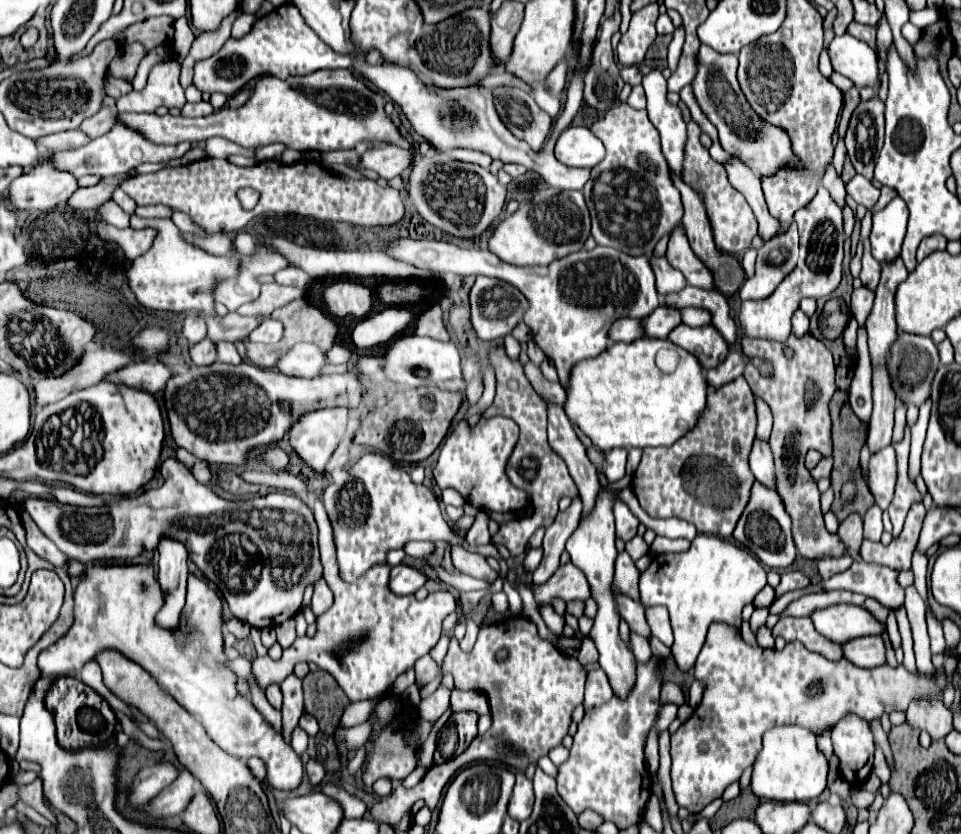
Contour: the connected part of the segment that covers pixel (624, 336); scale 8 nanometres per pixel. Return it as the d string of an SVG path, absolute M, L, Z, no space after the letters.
M618 319L612 327L610 327L610 339L612 341L624 341L624 343L632 343L634 339L644 337L644 323L640 323L640 319Z

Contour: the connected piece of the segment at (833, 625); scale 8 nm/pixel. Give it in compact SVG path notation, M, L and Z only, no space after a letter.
M832 605L828 609L814 611L812 621L816 631L836 643L886 633L886 623L880 623L866 607L860 605Z

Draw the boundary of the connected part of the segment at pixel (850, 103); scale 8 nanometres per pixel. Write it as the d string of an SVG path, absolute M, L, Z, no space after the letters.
M852 87L850 91L844 93L844 107L842 107L840 121L838 121L838 135L844 135L844 133L846 133L850 115L852 115L852 111L856 109L858 103L860 103L860 95L858 95L858 89L856 89L856 87Z

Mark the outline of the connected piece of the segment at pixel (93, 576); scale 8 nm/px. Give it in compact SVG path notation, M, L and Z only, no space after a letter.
M88 565L74 591L74 623L68 629L68 635L64 635L60 641L56 641L56 645L50 645L38 655L38 667L42 677L78 673L86 661L96 657L96 653L104 649L116 649L128 659L142 665L162 687L166 687L166 691L204 725L210 739L220 745L226 753L244 761L250 757L264 759L268 765L266 781L272 787L284 791L296 789L302 781L302 759L294 753L290 745L284 743L282 735L276 733L274 727L260 715L260 711L252 705L250 695L240 695L240 691L236 691L238 675L230 671L228 657L224 653L224 617L222 597L218 595L218 591L208 587L204 579L190 573L186 605L176 629L166 629L156 623L160 607L164 607L164 591L160 591L160 583L156 583L156 571L150 565Z

